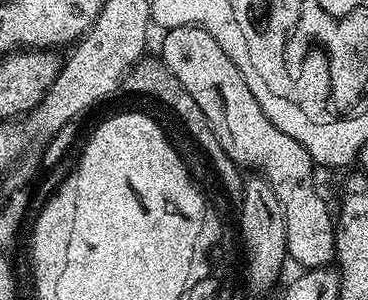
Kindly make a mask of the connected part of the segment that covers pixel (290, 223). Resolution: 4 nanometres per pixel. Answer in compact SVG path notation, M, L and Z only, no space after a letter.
M184 25L168 30L162 37L165 38L161 41L160 61L199 103L227 155L236 165L256 171L264 177L271 191L275 191L275 199L279 199L285 220L288 260L290 257L298 261L302 270L328 266L335 257L335 217L332 212L329 214L324 199L317 194L311 155L298 141L271 123L269 116L259 107L255 95L251 95L239 67L231 63L227 51L215 43L206 29L198 25Z

